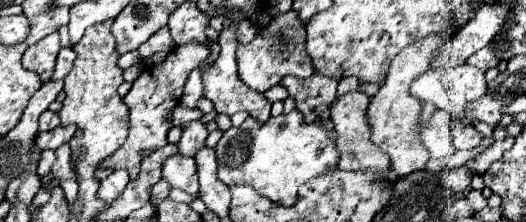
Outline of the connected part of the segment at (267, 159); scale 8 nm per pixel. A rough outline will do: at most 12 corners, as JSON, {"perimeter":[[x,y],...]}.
{"perimeter":[[247,118],[215,146],[217,178],[281,206],[337,166],[331,122]]}

